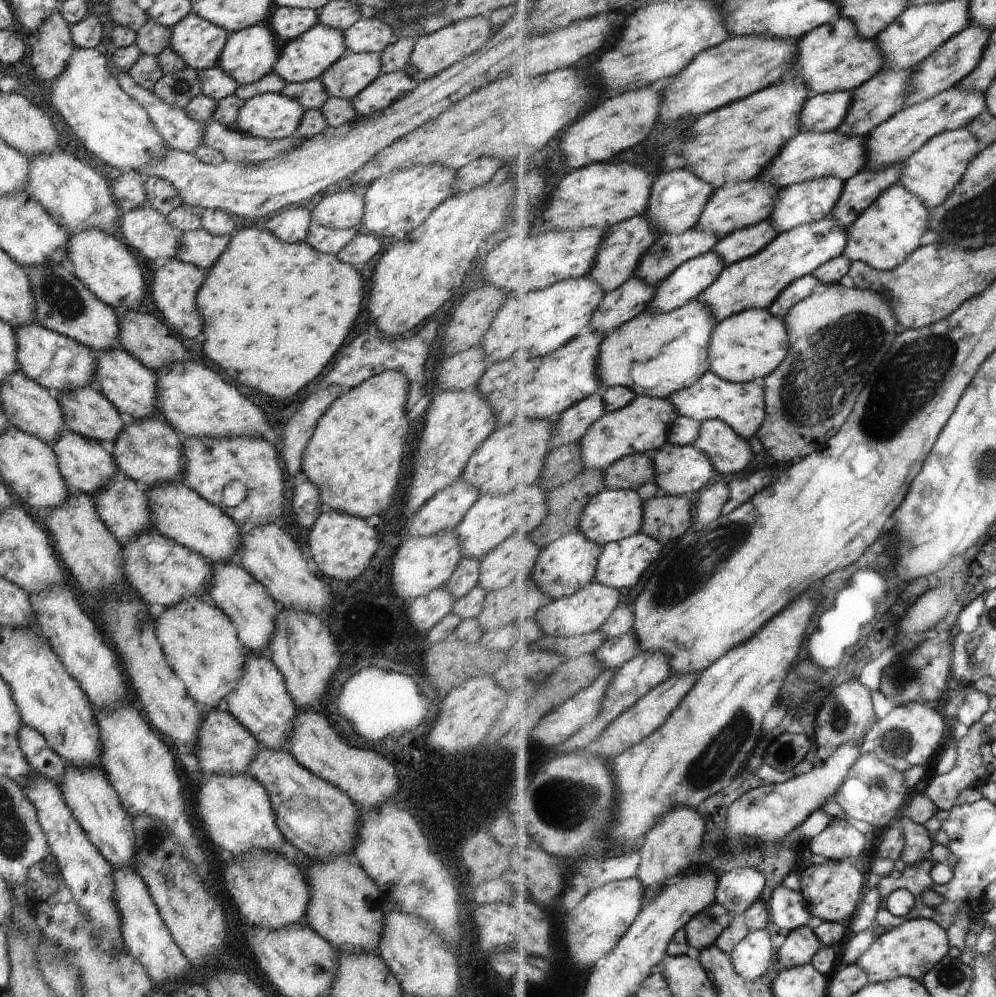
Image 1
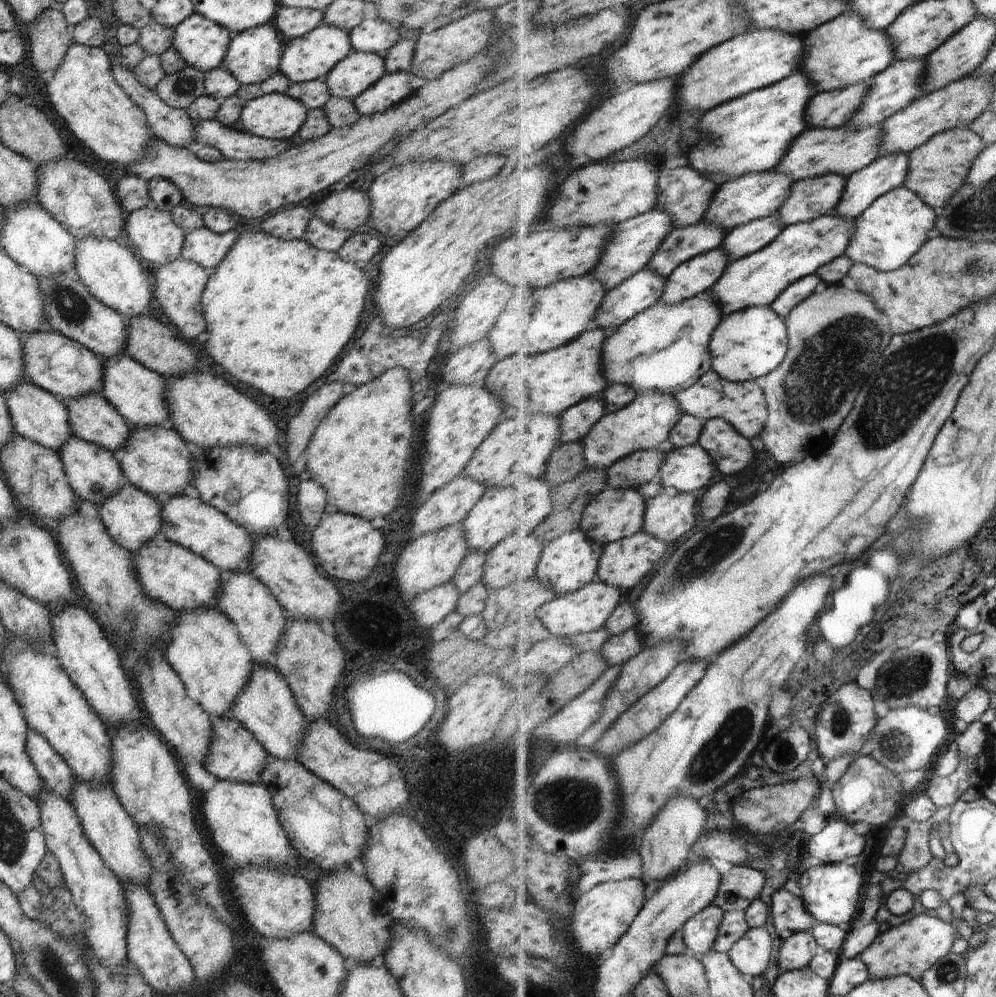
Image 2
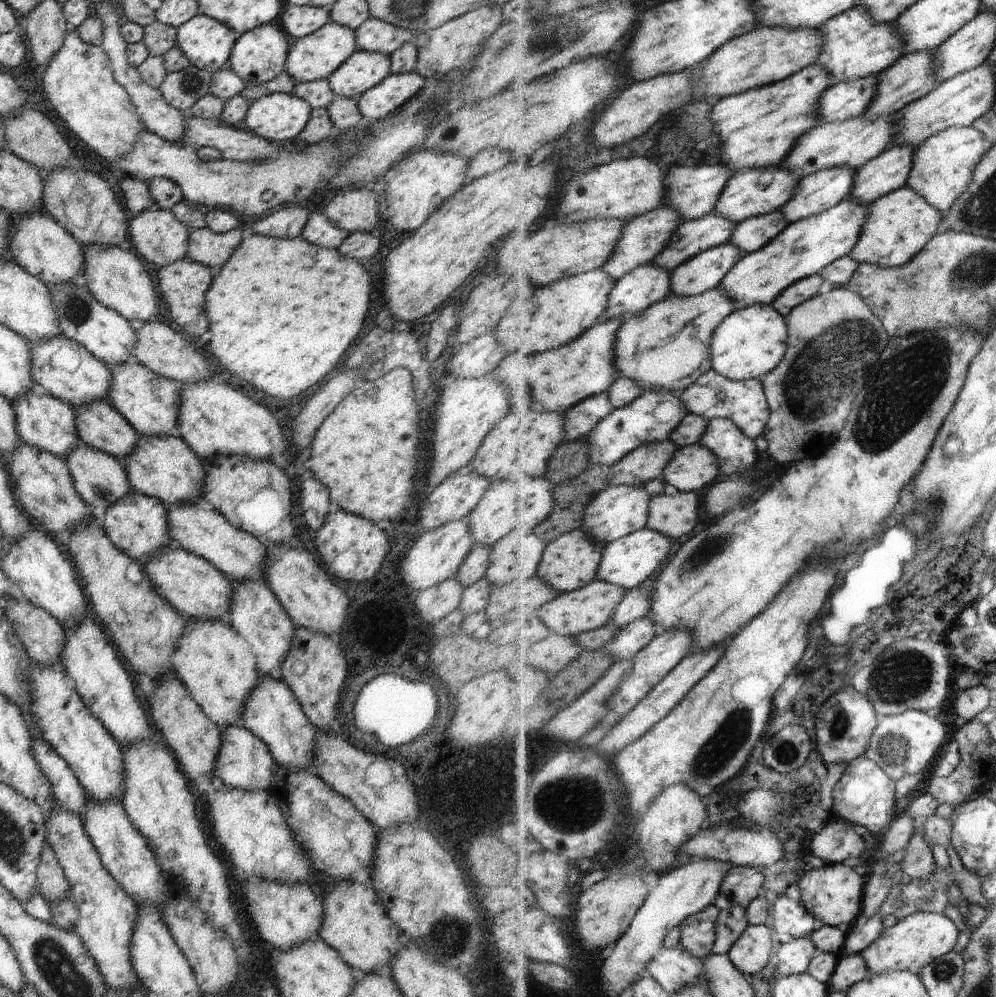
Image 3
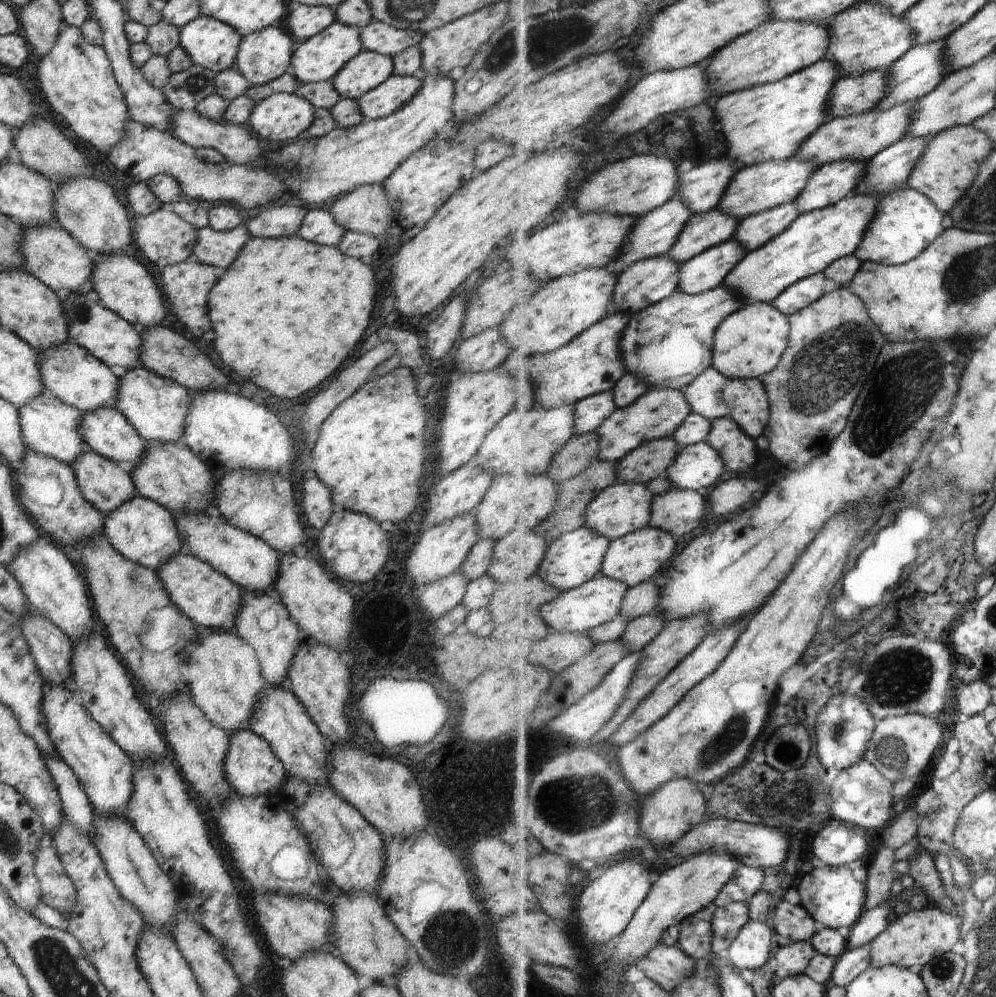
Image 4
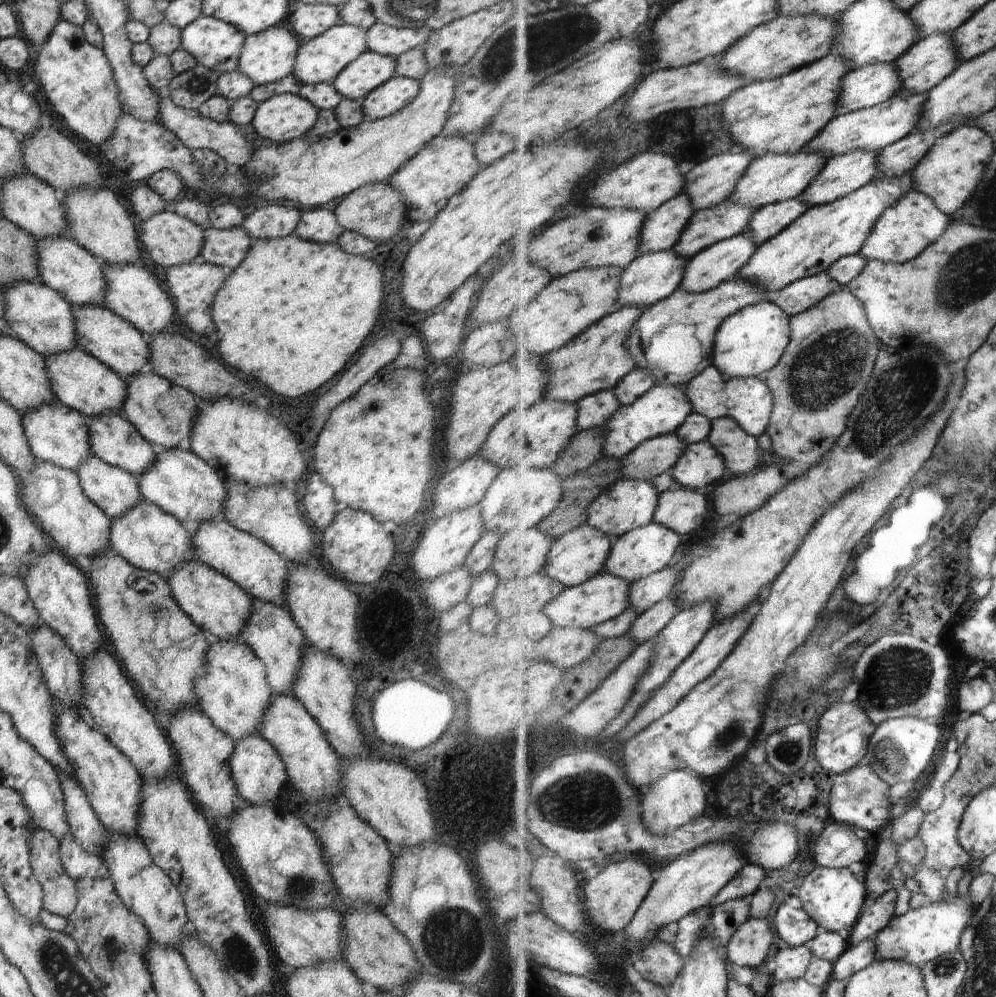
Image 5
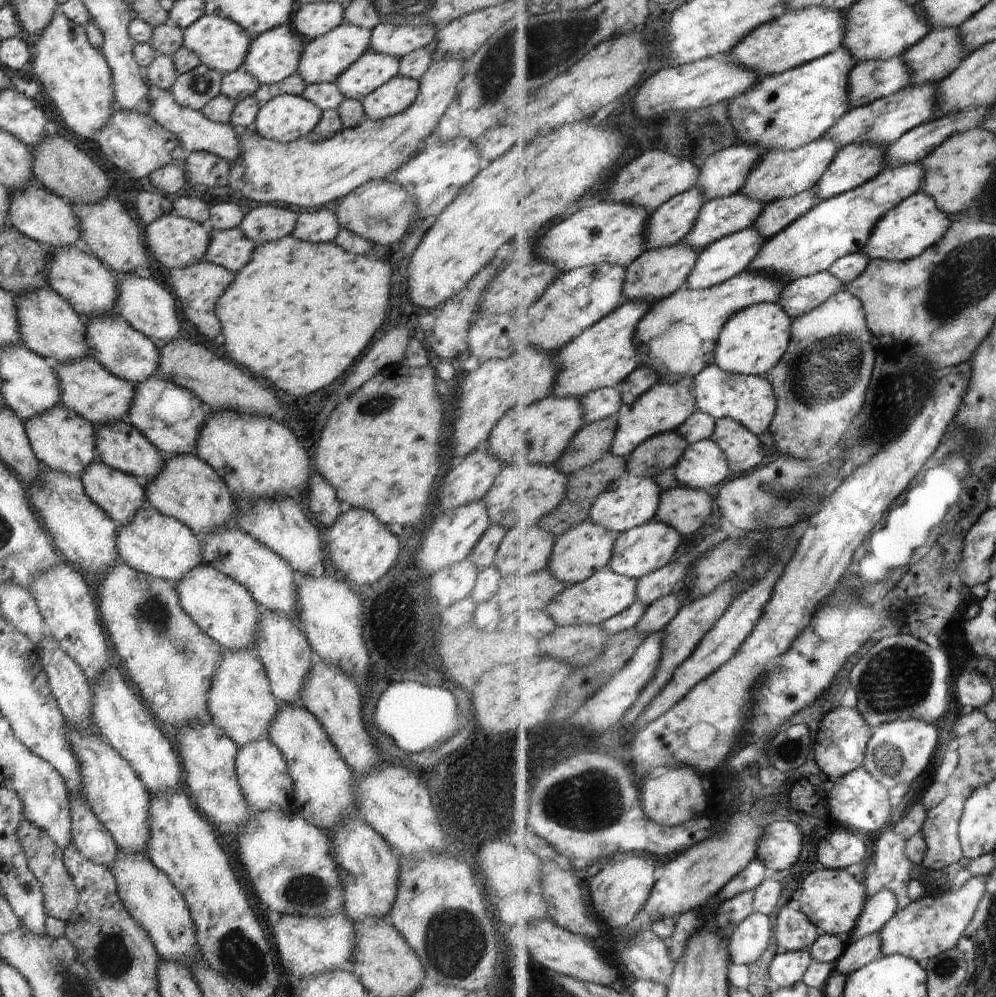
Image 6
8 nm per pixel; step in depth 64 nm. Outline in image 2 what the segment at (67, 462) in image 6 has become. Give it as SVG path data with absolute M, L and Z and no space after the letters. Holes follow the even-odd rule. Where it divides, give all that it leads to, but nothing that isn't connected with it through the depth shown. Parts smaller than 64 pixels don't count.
M20 382L16 384L14 390L4 392L4 400L8 406L12 426L20 436L48 448L48 450L58 451L73 436L70 424L68 424L68 410L60 398L54 397L52 393L43 390L32 382Z

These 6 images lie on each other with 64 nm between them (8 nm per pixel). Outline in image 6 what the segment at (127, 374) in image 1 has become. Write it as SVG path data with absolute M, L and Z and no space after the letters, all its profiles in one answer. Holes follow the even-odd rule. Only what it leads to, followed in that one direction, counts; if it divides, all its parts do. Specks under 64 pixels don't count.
M155 374L134 384L134 400L126 419L165 455L182 456L195 455L194 444L206 424L206 416L205 404L192 391Z

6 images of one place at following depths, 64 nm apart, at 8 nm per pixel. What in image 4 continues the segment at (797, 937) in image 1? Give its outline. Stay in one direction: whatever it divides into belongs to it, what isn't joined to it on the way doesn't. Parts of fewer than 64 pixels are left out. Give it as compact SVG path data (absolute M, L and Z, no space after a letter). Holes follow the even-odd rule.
M811 941L791 942L790 946L778 952L778 978L786 980L790 976L807 973L817 953Z

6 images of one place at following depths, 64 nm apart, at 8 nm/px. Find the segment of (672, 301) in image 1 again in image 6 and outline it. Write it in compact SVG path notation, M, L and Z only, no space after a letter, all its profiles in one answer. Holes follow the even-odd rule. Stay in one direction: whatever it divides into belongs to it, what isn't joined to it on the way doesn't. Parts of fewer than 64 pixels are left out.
M755 226L716 241L701 252L698 264L696 264L696 268L690 274L685 288L708 290L708 288L724 284L735 276L741 275L744 271L750 269L754 260L762 252L762 248L764 248L766 242L767 238L762 236Z

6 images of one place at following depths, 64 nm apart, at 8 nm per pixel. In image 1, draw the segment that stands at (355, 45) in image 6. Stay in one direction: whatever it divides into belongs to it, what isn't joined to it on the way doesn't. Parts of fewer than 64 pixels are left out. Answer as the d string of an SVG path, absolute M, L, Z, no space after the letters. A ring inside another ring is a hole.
M317 24L296 40L281 43L278 62L274 64L273 71L287 83L304 83L320 79L334 62L338 62L348 52L343 31Z

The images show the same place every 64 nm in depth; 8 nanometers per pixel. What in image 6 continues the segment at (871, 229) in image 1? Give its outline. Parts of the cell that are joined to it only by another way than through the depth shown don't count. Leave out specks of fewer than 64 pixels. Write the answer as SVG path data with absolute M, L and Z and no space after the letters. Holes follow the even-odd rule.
M919 190L884 216L884 219L877 224L877 230L874 231L863 253L870 256L871 259L900 260L900 262L912 260L918 258L922 250L940 243L940 240L952 227L950 224L953 222L944 216L937 200L929 193Z

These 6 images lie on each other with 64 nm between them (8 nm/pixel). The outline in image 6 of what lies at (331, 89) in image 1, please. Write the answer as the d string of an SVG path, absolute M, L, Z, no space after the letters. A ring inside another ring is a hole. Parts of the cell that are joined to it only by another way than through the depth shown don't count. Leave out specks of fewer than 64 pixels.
M368 50L335 80L345 99L361 101L379 86L400 75L399 58Z

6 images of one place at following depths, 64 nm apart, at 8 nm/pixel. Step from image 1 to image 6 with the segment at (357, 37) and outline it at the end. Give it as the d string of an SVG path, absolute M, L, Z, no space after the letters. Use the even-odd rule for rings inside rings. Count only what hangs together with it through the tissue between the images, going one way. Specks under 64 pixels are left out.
M426 22L420 26L380 23L371 30L369 50L400 59L410 52L428 46L434 40L437 30Z

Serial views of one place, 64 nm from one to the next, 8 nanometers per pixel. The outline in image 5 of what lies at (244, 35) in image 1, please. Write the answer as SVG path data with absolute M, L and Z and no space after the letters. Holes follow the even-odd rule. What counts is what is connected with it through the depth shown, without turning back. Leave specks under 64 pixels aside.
M281 24L258 34L246 35L246 42L242 46L240 60L238 60L238 70L248 76L255 85L265 85L282 80L292 73L292 68L294 68L296 54L301 46L298 39L299 37Z

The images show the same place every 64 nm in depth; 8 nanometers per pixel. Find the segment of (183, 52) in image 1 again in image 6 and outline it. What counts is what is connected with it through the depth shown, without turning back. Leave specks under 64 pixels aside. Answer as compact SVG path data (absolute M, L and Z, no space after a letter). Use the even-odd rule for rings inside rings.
M202 15L194 21L194 24L190 24L188 28L183 29L183 45L198 56L202 65L206 65L222 74L241 69L242 62L248 54L248 46L253 39L236 22L218 15Z

